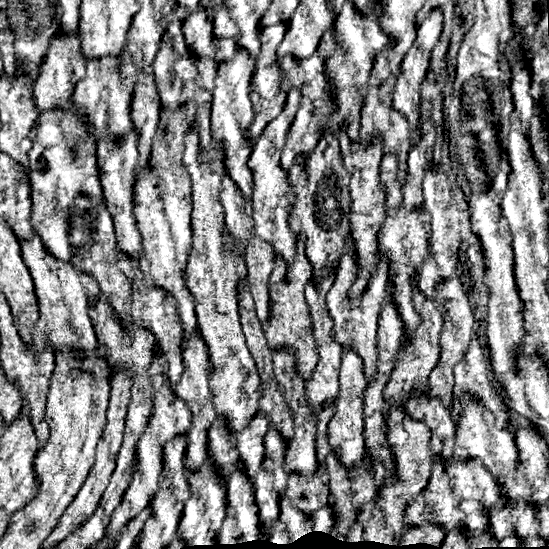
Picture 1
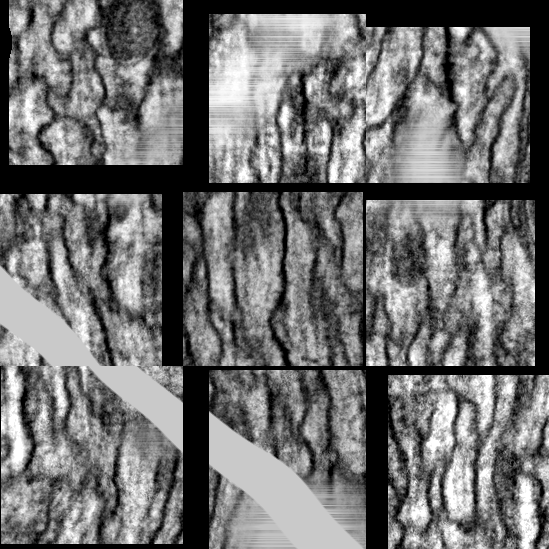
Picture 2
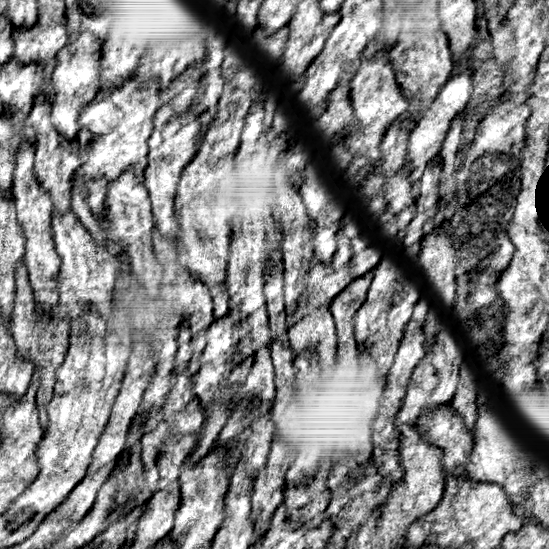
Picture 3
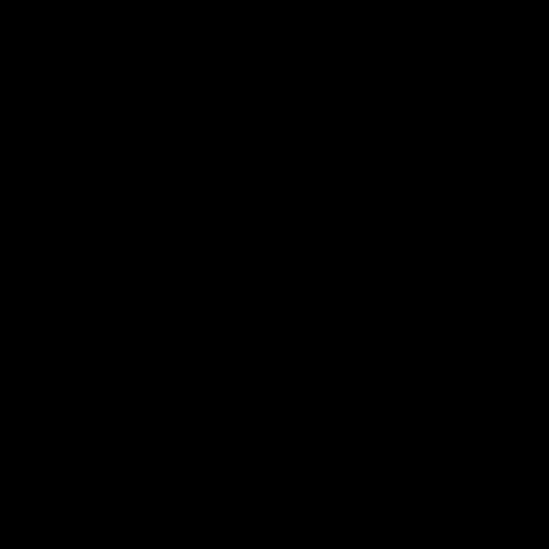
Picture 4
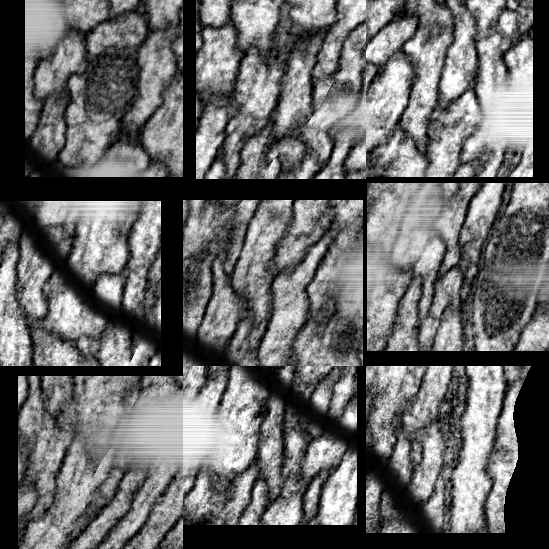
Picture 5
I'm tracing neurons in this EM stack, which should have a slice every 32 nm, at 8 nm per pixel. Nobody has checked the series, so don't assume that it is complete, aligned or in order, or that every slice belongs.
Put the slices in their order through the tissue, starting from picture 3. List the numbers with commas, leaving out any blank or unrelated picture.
3, 1, 2, 5

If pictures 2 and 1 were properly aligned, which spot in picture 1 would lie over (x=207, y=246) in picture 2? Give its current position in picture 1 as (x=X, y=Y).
(x=110, y=203)

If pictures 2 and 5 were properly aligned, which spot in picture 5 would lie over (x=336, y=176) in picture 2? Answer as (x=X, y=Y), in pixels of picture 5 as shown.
(x=257, y=234)

